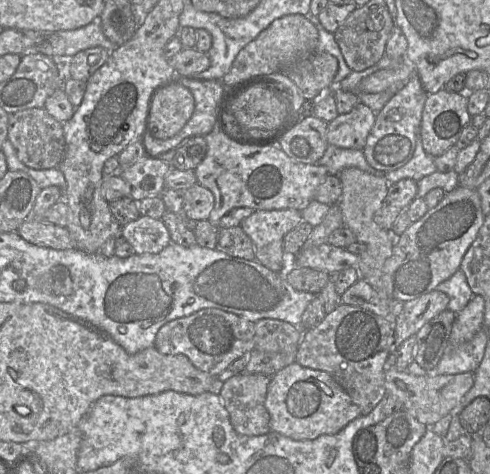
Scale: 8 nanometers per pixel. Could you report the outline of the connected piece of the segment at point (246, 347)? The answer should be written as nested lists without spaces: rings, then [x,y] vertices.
[[[205,308],[164,324],[157,332],[156,349],[164,355],[185,355],[198,369],[217,377],[232,362],[254,349],[255,323],[234,313]]]

